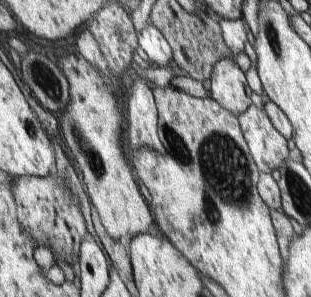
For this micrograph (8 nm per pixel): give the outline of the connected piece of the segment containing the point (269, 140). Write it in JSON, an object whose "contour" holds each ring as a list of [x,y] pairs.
{"contour":[[[251,105],[246,113],[239,116],[239,120],[260,170],[270,173],[281,168],[289,158],[289,142],[274,127],[267,111]]]}

